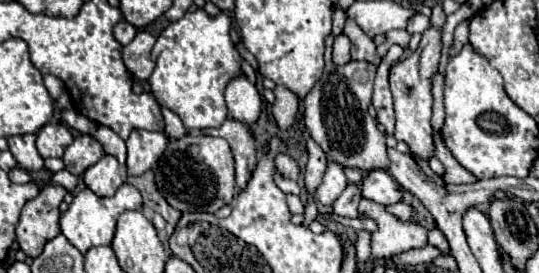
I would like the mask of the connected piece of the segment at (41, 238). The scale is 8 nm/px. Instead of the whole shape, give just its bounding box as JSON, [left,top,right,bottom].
[17,186,67,256]

